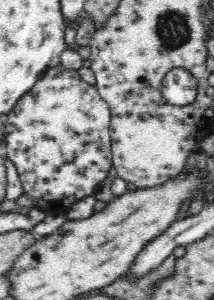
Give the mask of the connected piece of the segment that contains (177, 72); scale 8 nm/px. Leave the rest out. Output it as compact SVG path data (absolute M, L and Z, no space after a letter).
M172 68L163 76L161 93L170 105L189 106L198 94L196 78L186 68Z

